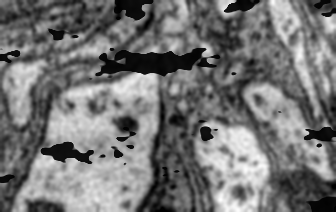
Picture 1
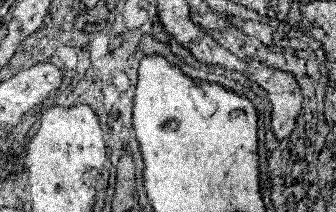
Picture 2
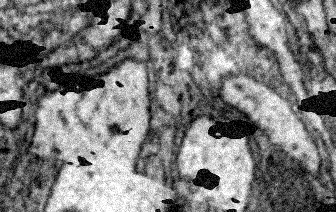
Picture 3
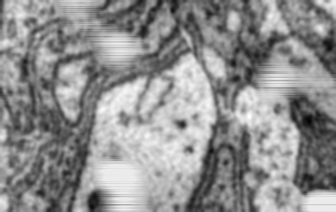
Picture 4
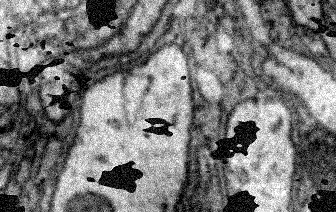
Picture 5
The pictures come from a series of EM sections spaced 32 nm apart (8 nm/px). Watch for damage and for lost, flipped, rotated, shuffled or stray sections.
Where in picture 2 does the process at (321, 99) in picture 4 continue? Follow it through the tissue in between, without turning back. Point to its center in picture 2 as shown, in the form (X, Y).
(30, 86)

